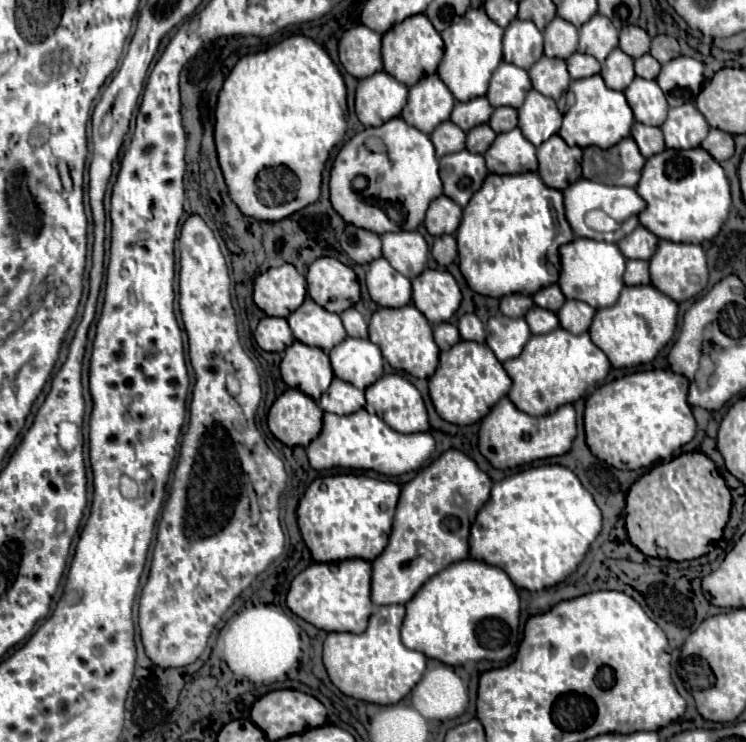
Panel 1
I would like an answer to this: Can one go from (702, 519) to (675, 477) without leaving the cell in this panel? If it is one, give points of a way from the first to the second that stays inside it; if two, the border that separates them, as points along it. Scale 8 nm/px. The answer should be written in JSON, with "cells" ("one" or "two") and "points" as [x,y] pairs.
{"cells":"one","points":[[695,496]]}

